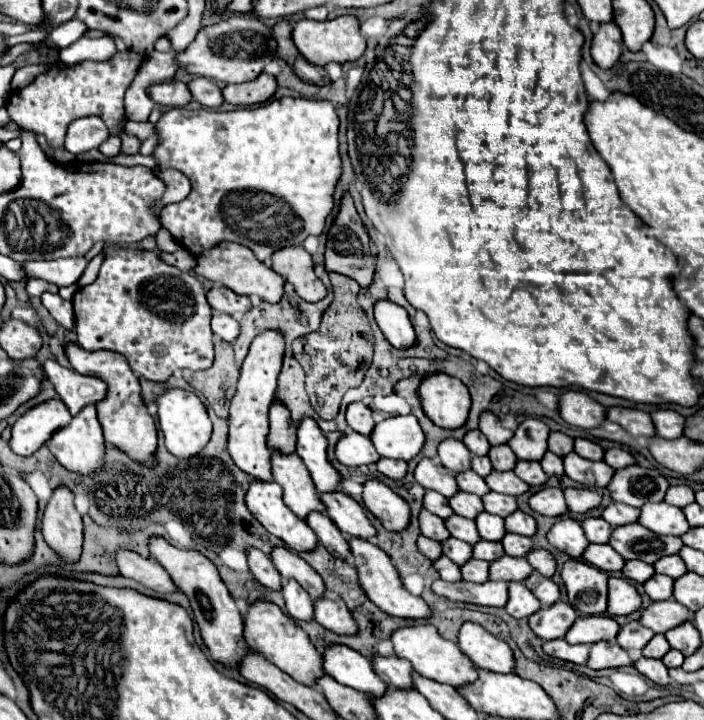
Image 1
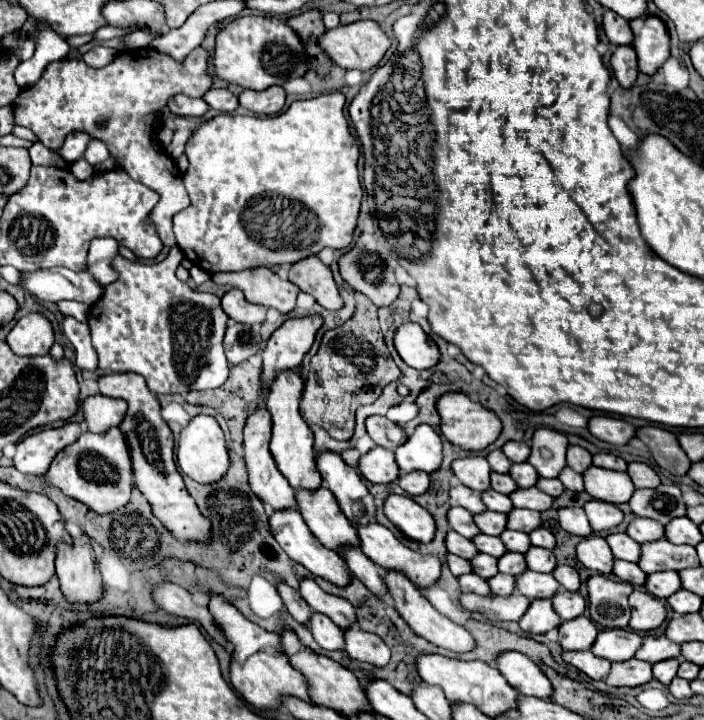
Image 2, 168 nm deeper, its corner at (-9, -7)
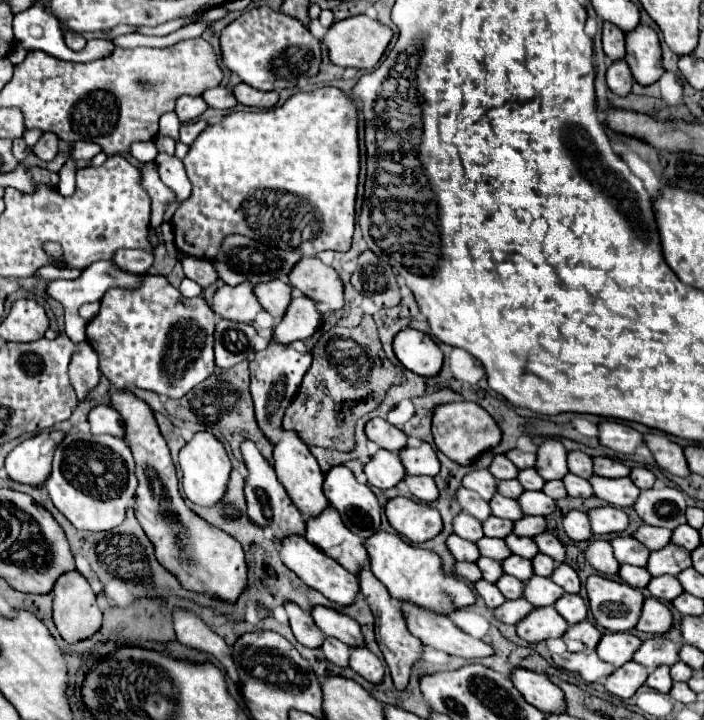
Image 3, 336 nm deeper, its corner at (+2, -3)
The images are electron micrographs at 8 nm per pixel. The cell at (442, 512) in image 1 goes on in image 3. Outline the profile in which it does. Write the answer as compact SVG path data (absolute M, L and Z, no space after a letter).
M461 512L455 520L453 520L453 528L455 528L455 534L469 540L469 542L477 542L481 540L485 534L483 534L483 526L477 518Z

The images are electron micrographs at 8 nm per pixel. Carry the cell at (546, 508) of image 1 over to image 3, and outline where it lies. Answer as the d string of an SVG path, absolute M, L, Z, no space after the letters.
M571 510L563 518L563 528L565 528L567 536L575 542L585 542L585 540L591 540L591 536L593 536L589 516L585 512L579 512L579 510Z

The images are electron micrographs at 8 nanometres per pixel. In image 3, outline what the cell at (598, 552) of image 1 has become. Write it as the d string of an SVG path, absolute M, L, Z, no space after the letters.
M621 566L619 576L623 582L627 582L633 588L645 588L651 580L651 574L645 568L637 568L637 566Z

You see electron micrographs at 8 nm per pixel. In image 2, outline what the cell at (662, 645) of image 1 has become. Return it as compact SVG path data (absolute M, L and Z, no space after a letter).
M668 658L668 660L662 660L662 662L656 662L652 666L654 670L654 678L660 680L664 686L668 686L668 682L676 676L676 670L678 670L680 662L676 658Z

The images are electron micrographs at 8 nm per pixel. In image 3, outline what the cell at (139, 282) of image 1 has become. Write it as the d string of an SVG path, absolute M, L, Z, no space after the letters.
M145 276L145 282L137 290L109 290L101 298L99 314L87 324L87 342L99 356L101 372L109 378L115 390L143 388L169 398L183 398L191 388L201 384L215 372L213 362L213 330L217 314L207 306L207 302L197 298L183 298L177 288L173 288L165 276Z

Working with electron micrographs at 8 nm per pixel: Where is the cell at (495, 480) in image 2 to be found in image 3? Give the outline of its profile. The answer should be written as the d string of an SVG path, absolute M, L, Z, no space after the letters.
M505 480L505 482L499 482L499 494L501 496L507 496L507 498L513 498L517 500L521 494L523 494L523 486L519 484L519 480Z

